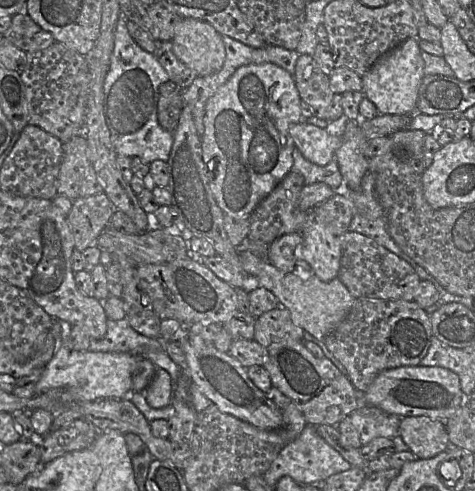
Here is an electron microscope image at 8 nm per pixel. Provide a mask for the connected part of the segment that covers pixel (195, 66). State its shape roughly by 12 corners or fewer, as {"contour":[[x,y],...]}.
{"contour":[[184,19],[172,51],[200,77],[219,72],[222,35],[209,23]]}

